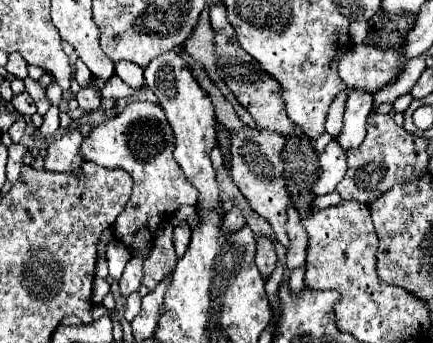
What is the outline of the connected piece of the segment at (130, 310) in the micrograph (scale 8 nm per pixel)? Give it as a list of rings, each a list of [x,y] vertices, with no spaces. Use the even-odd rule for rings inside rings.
[[[133,292],[127,296],[127,306],[125,306],[125,318],[129,322],[133,322],[133,318],[139,314],[139,308],[141,308],[141,296],[139,292]]]

